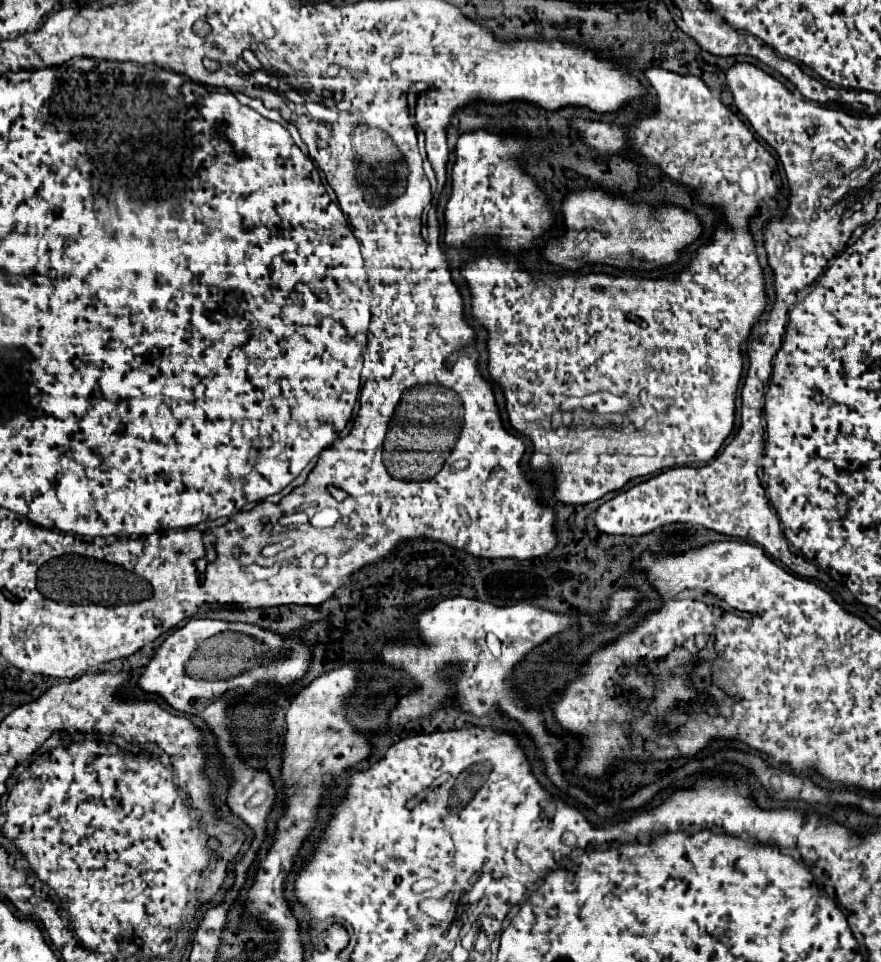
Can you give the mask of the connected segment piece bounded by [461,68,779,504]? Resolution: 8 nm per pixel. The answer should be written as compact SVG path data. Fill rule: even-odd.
M649 68L649 70L647 70L647 72L645 72L645 76L647 76L647 80L649 80L649 84L651 84L651 86L653 86L653 90L655 90L655 94L657 94L657 98L659 98L659 110L657 110L657 114L655 114L655 116L649 116L649 118L643 118L643 120L637 120L637 122L635 122L635 124L633 124L633 128L627 128L627 126L617 126L617 124L609 124L609 122L589 122L589 120L581 120L581 118L575 118L575 120L573 120L573 124L575 124L575 128L579 128L579 134L581 134L581 140L583 140L583 142L585 142L585 144L587 144L587 146L591 146L591 148L593 148L593 150L597 150L597 154L615 154L615 152L619 152L619 150L625 150L625 148L631 148L631 150L635 150L635 152L637 152L637 154L639 154L639 156L641 156L641 158L645 158L645 160L647 160L647 162L651 162L651 164L657 164L657 166L661 166L661 170L663 170L663 174L667 174L667 176L669 176L669 178L673 178L673 180L677 180L677 182L681 182L681 184L685 184L685 186L689 186L689 188L695 188L695 190L697 190L697 194L699 194L699 200L703 200L703 202L705 202L705 204L709 204L709 206L713 206L713 208L721 208L721 210L723 210L723 222L719 222L719 224L717 224L717 232L715 232L715 236L713 236L713 242L709 242L709 244L705 244L705 246L701 246L701 248L699 248L699 250L697 250L697 254L693 254L693 260L691 260L691 266L689 266L689 268L687 268L687 270L683 270L683 272L681 272L681 274L679 274L679 276L677 276L677 278L669 278L669 280L645 280L645 278L643 278L643 280L641 280L641 278L635 278L635 276L621 276L621 278L613 278L613 276L607 276L607 274L573 274L573 272L567 272L567 274L555 274L555 272L541 272L541 278L537 278L537 272L533 272L533 276L531 276L531 274L529 274L529 272L521 272L521 268L519 268L519 264L517 264L517 256L509 256L509 260L507 260L507 258L501 258L501 256L481 256L481 258L479 258L479 260L473 260L473 258L471 258L471 260L469 260L469 262L467 262L467 266L465 266L465 268L463 268L463 270L461 270L461 274L463 274L463 276L465 276L465 278L467 278L467 282L469 282L469 290L471 290L471 298L473 298L473 310L471 310L471 316L473 316L473 318L475 318L475 320L479 320L479 322L481 322L481 324L483 324L483 326L485 326L485 328L487 328L487 332L489 332L489 342L487 342L487 348L489 348L489 374L491 374L491 378L493 378L493 380L495 380L495 382L499 382L499 384L501 384L501 388L503 388L503 394L505 394L505 398L507 398L507 414L509 414L509 422L511 422L511 426L513 426L513 428L515 428L515 430L517 430L517 432L519 432L519 434L523 434L523 436L527 436L527 438L531 438L531 442L533 442L533 444L535 444L535 452L533 452L533 456L531 456L531 468L535 468L535 470L547 470L547 468L555 468L555 472L557 472L557 492L555 492L555 498L557 498L557 500L559 500L559 502L565 502L565 504L587 504L587 502L595 502L595 500L599 500L599 498L603 498L603 496L605 496L605 494L607 494L607 492L615 492L615 490L621 490L621 488L623 488L623 486L625 486L625 484L627 484L627 482L629 482L629 480L633 480L633 478L641 478L641 476L649 476L649 474L655 474L655 472L659 472L659 470L667 470L667 468L673 468L673 466L683 466L683 464L705 464L705 462L709 462L709 460L711 460L711 458L713 458L713 456L715 456L715 454L717 454L717 452L719 452L719 448L721 448L721 446L723 446L723 442L725 442L725 438L727 438L727 436L729 436L729 434L731 434L731 430L733 430L733 420L735 420L735 394L737 394L737 386L739 386L739 378L741 378L741 370L743 370L743 360L741 360L741 352L739 352L739 346L741 346L741 342L743 342L743 340L745 340L745 338L747 338L747 336L749 336L749 332L751 332L751 326L753 326L753 324L755 324L755 320L757 320L757 318L759 318L759 316L761 316L761 312L763 312L763 310L765 310L765 304L767 304L767 298L765 298L765 280L763 280L763 270L761 270L761 266L759 266L759 262L757 262L757 254L755 254L755 242L753 242L753 236L751 236L751 232L749 232L749 218L751 218L751 216L753 216L753 214L757 214L757 210L759 210L759 206L761 206L761 202L763 202L763 200L765 200L765 198L767 198L767 196L769 196L769 194L771 194L771 198L775 198L775 196L777 196L777 190L779 190L779 184L778 184L778 183L776 183L776 182L775 182L775 181L774 181L774 179L773 179L773 172L775 172L775 170L777 170L777 162L775 162L775 158L773 158L773 156L771 156L771 152L769 152L769 150L767 150L767 148L765 148L765 146L763 146L763 144L759 144L759 140L757 140L757 138L755 138L755 134L753 134L753 132L751 132L751 130L749 130L749 126L747 126L747 124L745 124L745 122L743 122L743 120L741 120L741 118L739 118L739 116L735 116L735 114L733 114L733 112L731 112L731 110L729 110L729 108L727 108L727 106L725 106L725 104L723 104L723 102L721 102L721 100L719 100L719 96L715 96L715 94L713 94L713 92L711 92L711 90L709 90L709 88L707 88L707 86L705 86L705 84L703 84L703 82L701 82L701 80L699 80L699 78L695 78L695 76L679 76L679 74L673 74L673 72L667 72L667 70L663 70L663 68ZM599 390L609 390L609 392L611 392L611 394L615 394L615 396L625 396L625 398L639 398L639 396L641 396L641 392L645 392L645 394L647 394L647 400L649 400L649 404L651 404L651 406L653 406L653 408L655 408L655 416L653 416L653 430L651 430L651 426L647 426L647 428L643 428L643 432L641 432L641 428L637 428L637 426L633 426L633 424L615 424L615 422L611 422L611 420L597 420L597 418L595 418L595 416L593 416L593 414L589 414L589 412L585 412L585 410L583 410L583 408L581 408L581 410L577 410L577 412L563 412L563 410L561 410L561 412L555 412L555 416L553 416L553 424L551 424L551 421L550 421L550 418L551 418L551 414L553 414L553 410L559 410L559 406L561 406L561 402L563 402L563 400L565 400L565 398L569 398L569 396L587 396L587 394L593 394L593 392L599 392ZM601 432L603 432L603 434L605 434L605 432L607 432L607 434L609 434L609 432L615 432L615 436L621 436L621 438L623 438L623 436L627 436L627 438L633 438L633 439L630 439L630 440L628 440L628 441L627 441L627 440L626 440L626 441L625 441L625 440L621 440L621 438L617 438L617 440L613 440L613 438L605 438L605 440L603 440L603 444L601 444L601 438L599 438L599 434L601 434ZM549 461L562 461L562 466L549 466Z

